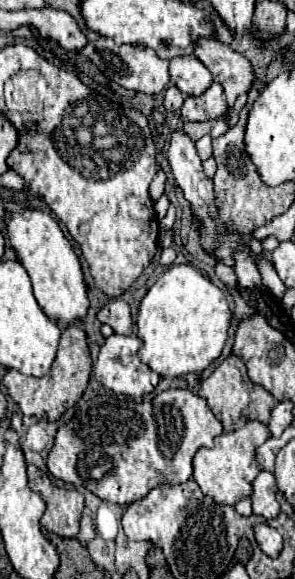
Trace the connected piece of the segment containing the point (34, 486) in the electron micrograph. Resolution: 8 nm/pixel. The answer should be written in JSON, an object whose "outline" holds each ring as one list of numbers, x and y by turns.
{"outline":[[33,464,27,466,27,474,29,488,37,492,47,504,47,510,41,518,41,526,63,538,75,538,79,532,79,518,85,506,83,494,77,492,75,488,65,490,55,486,51,478]]}

